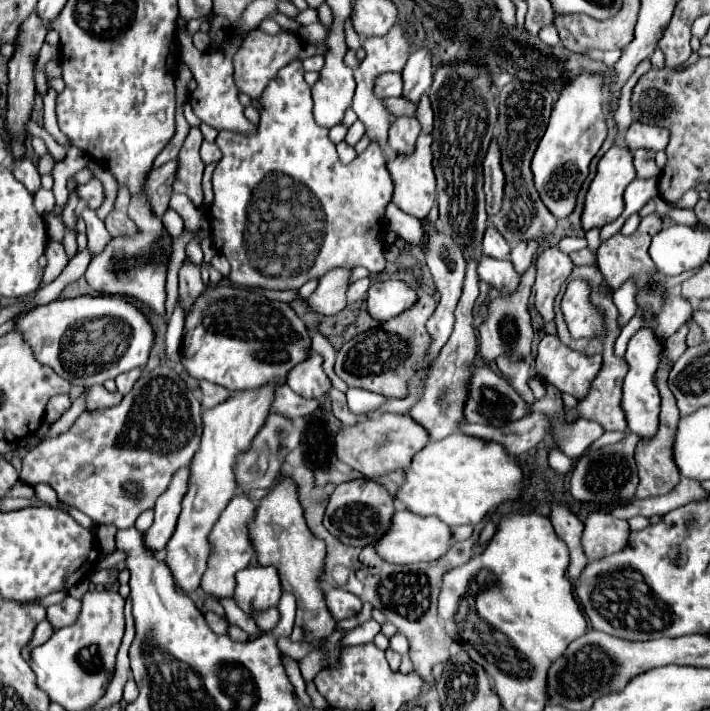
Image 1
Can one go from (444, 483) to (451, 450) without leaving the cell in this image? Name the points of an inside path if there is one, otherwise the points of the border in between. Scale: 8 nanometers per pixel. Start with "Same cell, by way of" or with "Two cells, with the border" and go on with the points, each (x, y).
Same cell, by way of (446, 466)

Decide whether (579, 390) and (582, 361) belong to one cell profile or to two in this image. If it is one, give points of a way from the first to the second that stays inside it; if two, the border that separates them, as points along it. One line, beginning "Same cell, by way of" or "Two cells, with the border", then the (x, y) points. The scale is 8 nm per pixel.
Same cell, by way of (578, 376)

